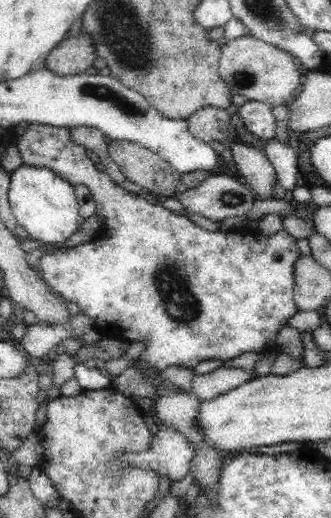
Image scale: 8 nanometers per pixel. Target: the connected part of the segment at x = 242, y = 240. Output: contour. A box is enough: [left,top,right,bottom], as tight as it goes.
[16,124,299,372]

